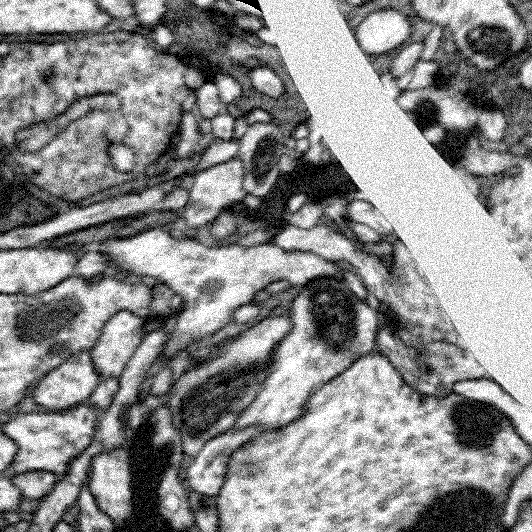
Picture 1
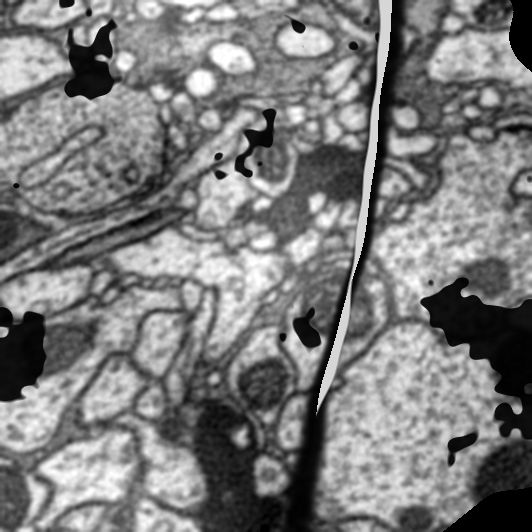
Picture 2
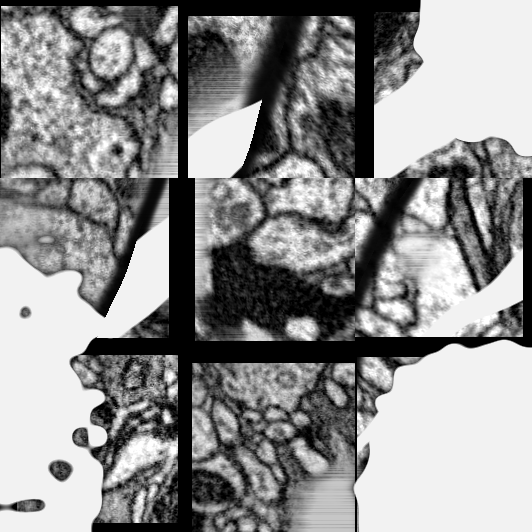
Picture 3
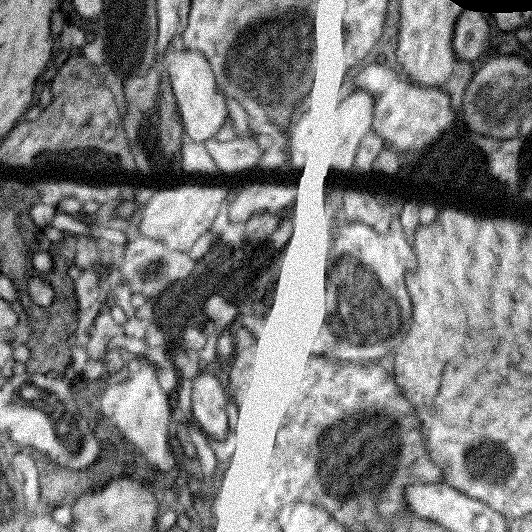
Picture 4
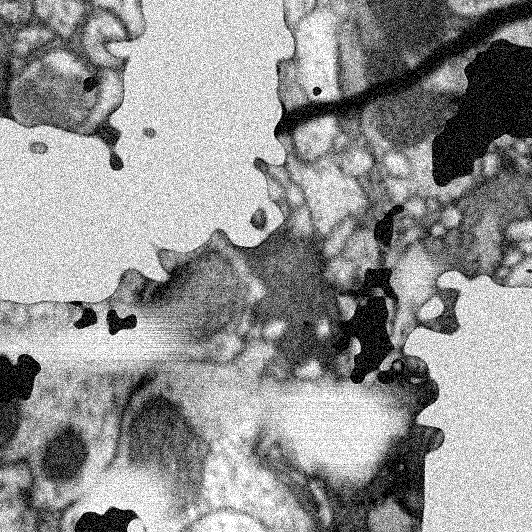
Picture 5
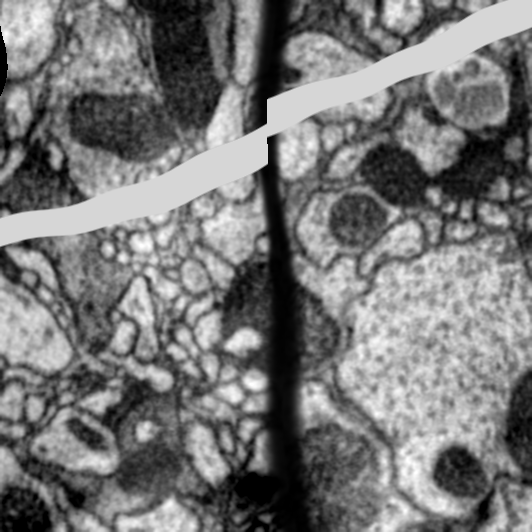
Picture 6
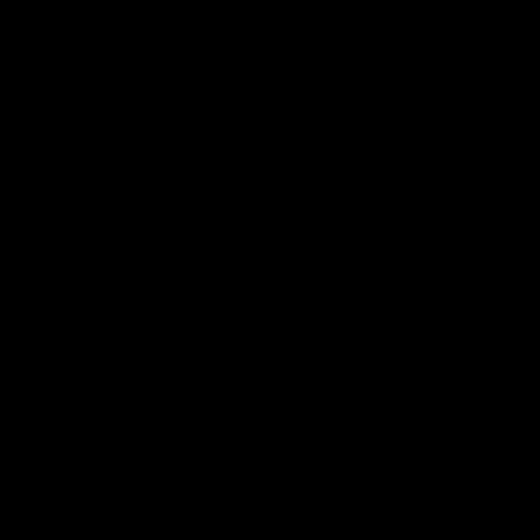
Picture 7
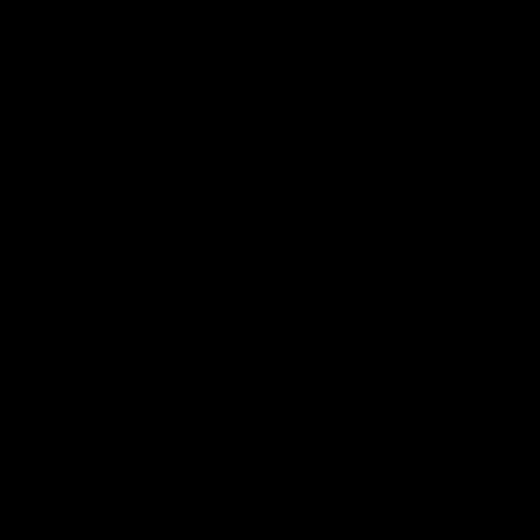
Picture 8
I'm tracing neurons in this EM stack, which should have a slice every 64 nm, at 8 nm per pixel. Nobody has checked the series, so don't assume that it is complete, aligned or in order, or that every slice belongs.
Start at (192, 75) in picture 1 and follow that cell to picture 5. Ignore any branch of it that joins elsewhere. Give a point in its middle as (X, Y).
(451, 218)

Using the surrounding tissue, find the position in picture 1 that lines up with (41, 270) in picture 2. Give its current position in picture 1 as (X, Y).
(28, 250)

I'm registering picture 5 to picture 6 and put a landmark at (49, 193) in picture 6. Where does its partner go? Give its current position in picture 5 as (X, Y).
(497, 189)

